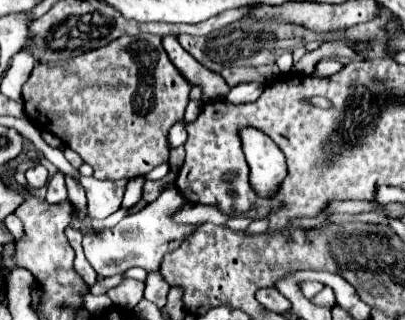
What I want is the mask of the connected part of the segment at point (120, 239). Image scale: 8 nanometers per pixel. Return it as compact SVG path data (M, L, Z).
M173 187L163 191L157 201L149 203L137 215L129 215L121 219L115 227L103 229L101 233L85 235L83 249L87 261L97 271L97 275L103 278L123 273L135 266L141 266L143 269L159 269L163 257L171 253L175 247L179 247L179 243L191 233L189 229L193 229L193 233L197 231L197 225L179 225L171 219L185 203L187 203L185 197L181 197L181 193Z

